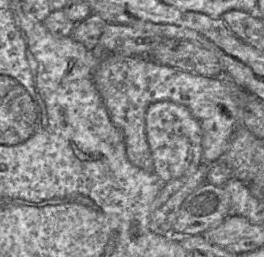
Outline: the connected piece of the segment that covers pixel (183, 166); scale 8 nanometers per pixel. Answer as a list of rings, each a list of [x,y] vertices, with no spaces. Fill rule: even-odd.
[[[171,101],[153,103],[146,113],[145,125],[154,173],[163,184],[197,170],[202,163],[202,132],[188,108]]]

